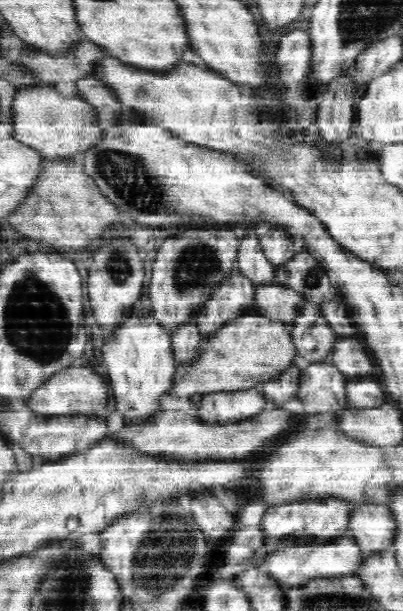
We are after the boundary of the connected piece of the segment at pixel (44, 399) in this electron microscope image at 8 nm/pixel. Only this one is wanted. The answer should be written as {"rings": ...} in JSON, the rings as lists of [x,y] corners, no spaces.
{"rings":[[[64,367],[60,373],[55,373],[44,383],[41,383],[26,399],[27,407],[33,413],[42,415],[96,413],[107,405],[108,383],[90,367]]]}

